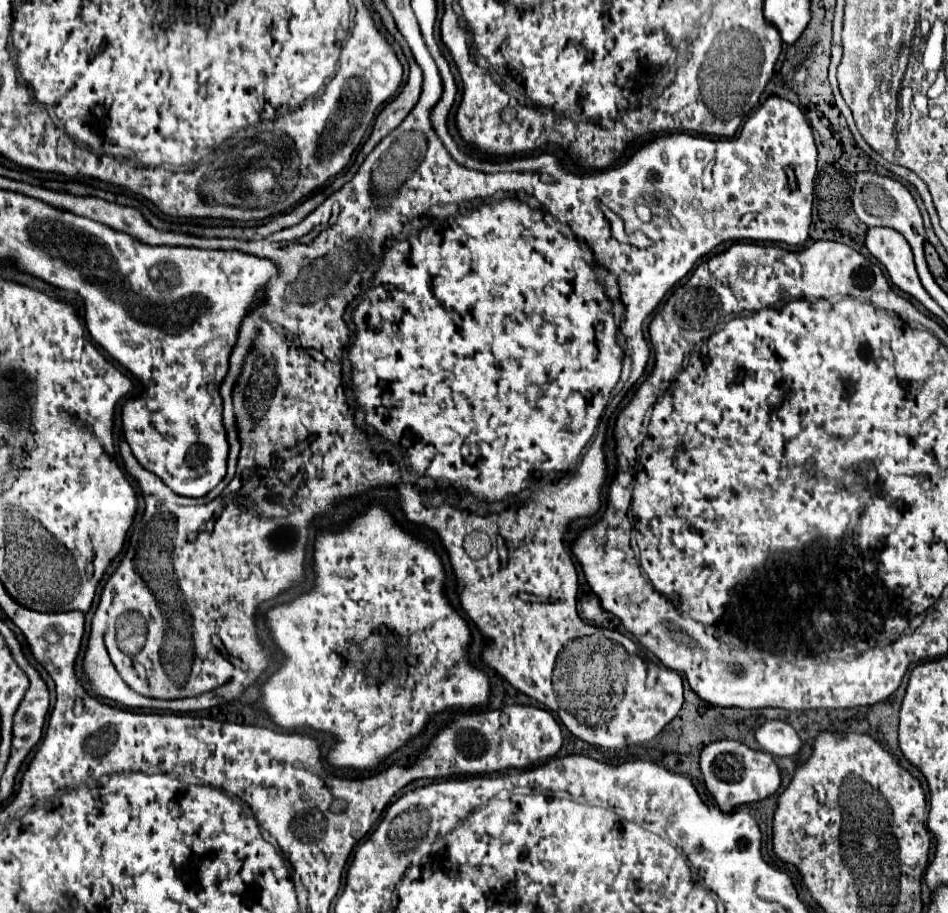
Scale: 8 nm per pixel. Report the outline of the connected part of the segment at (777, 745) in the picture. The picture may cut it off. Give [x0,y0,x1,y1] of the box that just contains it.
[754,720,800,756]

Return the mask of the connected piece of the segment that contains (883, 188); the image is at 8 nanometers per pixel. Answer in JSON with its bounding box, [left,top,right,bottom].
[852,172,926,258]

